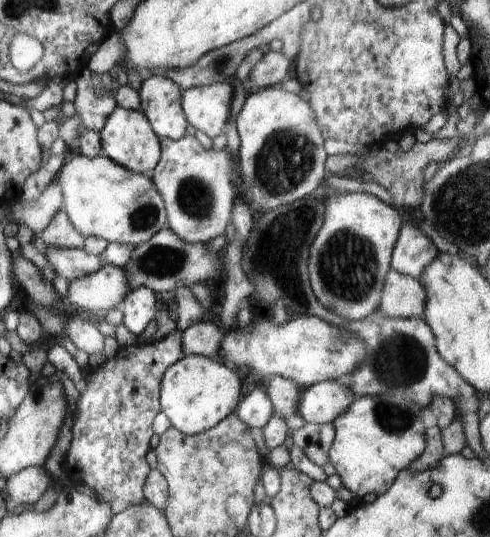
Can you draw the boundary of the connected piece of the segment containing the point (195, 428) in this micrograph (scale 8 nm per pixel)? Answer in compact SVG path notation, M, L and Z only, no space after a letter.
M186 353L163 375L159 405L172 428L185 435L201 434L237 409L240 391L241 379L226 364L214 358Z

